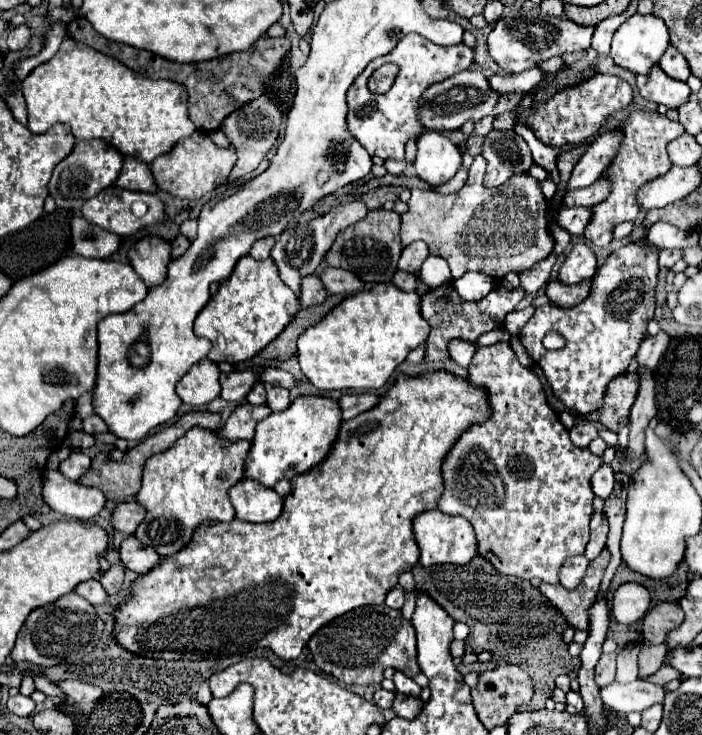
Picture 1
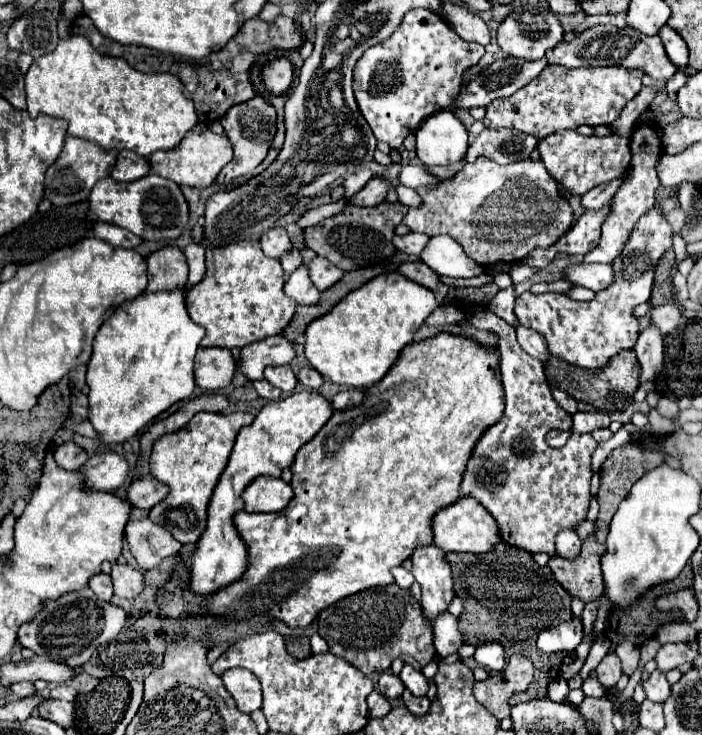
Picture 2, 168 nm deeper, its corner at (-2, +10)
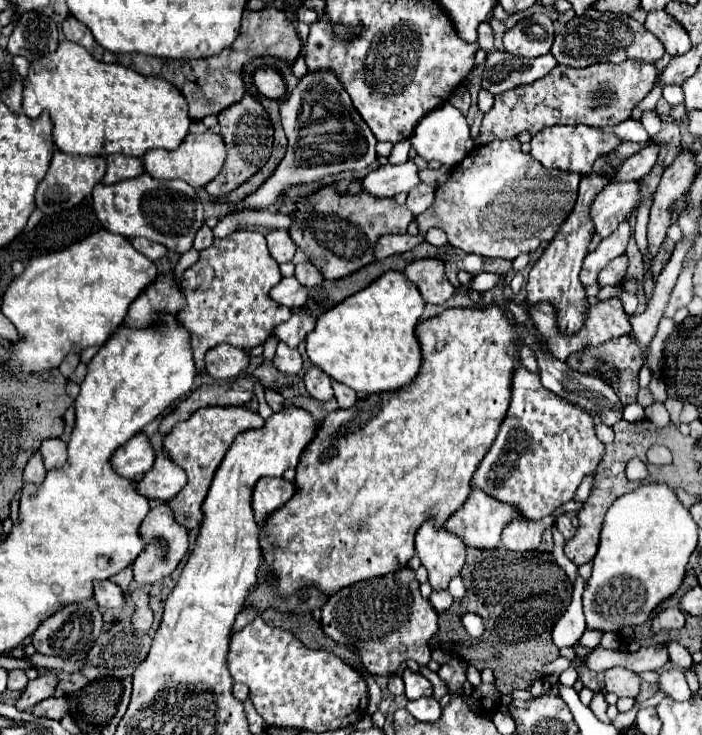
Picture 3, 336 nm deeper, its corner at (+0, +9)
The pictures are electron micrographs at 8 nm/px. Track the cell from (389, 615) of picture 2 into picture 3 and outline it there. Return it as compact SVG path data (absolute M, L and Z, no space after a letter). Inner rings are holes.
M404 567L330 595L322 605L322 629L336 643L358 647L370 675L392 675L408 659L414 659L418 665L428 665L428 641L438 631L438 613L430 601L420 595L416 571Z

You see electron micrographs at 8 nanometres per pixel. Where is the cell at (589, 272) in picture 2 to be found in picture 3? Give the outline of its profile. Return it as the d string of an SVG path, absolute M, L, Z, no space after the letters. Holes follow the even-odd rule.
M620 255L616 257L614 261L610 261L598 275L598 285L604 287L604 285L616 285L616 283L622 283L624 275L626 275L626 269L628 269L628 255Z

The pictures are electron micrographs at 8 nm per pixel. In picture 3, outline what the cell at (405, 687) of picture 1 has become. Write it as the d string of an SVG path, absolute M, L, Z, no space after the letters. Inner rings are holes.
M406 669L402 679L406 683L406 697L408 699L420 699L420 697L430 697L432 695L432 683L424 675Z

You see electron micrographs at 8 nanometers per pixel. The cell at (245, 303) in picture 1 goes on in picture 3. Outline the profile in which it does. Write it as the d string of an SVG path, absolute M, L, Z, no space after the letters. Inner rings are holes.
M234 231L222 239L214 239L214 245L200 251L200 259L186 269L182 291L186 297L186 307L178 311L178 321L184 323L184 327L192 333L192 351L194 351L194 363L196 373L204 371L204 355L208 349L228 343L240 349L252 349L262 345L272 333L274 327L290 319L290 309L282 307L280 303L270 299L270 289L282 279L278 271L278 263L274 263L272 255L268 253L266 239L258 231Z

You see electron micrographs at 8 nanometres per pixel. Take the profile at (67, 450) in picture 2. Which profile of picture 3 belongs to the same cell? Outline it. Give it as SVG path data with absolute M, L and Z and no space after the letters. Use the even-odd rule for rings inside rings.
M44 439L40 453L46 469L58 469L66 463L66 443L62 439Z

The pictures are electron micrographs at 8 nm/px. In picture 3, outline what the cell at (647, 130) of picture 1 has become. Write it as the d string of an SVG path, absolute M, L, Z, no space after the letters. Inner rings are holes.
M624 221L618 225L618 229L610 237L602 239L600 245L586 255L582 271L580 271L580 281L584 287L594 285L598 281L598 271L626 251L630 237L632 237L632 227L628 221Z

